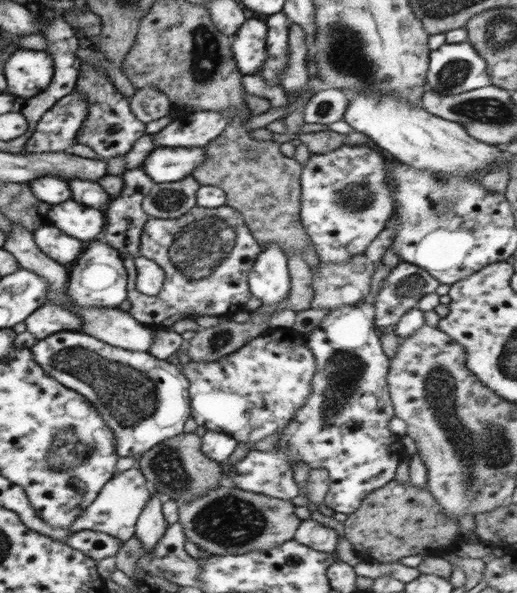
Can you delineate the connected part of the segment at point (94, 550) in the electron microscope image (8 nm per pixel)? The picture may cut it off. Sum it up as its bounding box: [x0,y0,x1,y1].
[66,530,123,562]

